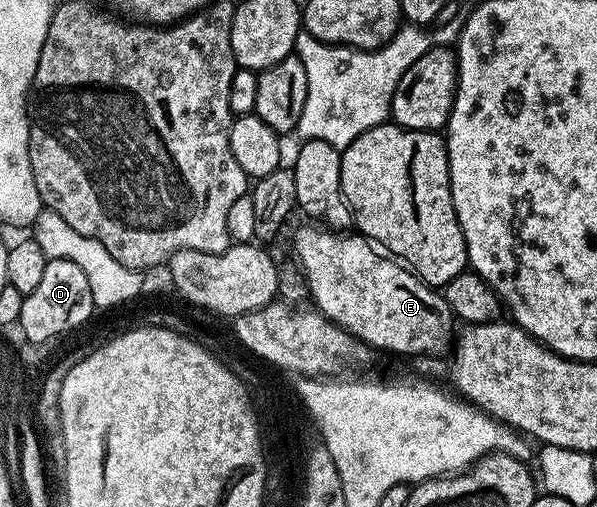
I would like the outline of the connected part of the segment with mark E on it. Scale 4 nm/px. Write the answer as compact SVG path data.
M315 224L307 225L311 226L303 226L296 232L291 246L295 249L294 261L303 270L314 309L376 351L388 350L391 354L439 354L446 346L448 349L452 345L453 315L449 304L436 287L427 285L418 274L394 257L384 256L358 232L332 232Z

